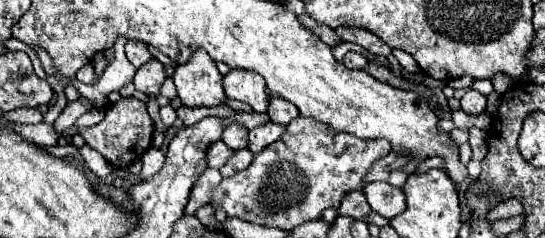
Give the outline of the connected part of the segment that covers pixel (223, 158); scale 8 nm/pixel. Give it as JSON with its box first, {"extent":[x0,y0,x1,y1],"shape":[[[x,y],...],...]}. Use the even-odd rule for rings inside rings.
{"extent":[206,141,232,169],"shape":[[[216,141],[214,145],[210,145],[208,153],[206,153],[206,161],[208,161],[208,167],[214,167],[214,169],[220,169],[230,157],[232,157],[232,149],[228,145],[224,145],[222,141]]]}

